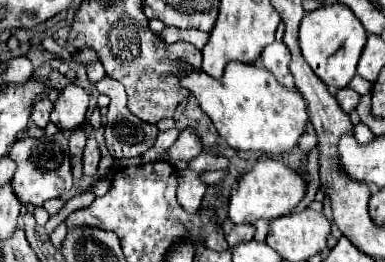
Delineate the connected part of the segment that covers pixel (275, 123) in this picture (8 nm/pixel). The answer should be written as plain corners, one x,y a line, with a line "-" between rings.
189,61
175,63
175,75
209,115
217,133
239,151
261,151
265,155
289,153
301,139
307,125
307,103
301,95
281,87
265,67
257,63
227,63
221,79
205,75

